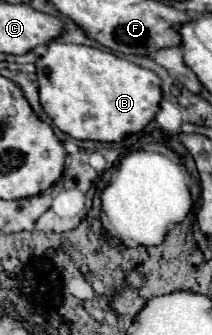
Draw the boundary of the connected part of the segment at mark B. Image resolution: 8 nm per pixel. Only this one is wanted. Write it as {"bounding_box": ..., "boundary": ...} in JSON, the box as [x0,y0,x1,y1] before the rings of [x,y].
{"bounding_box":[36,40,162,142],"boundary":[[[54,40],[48,44],[46,56],[36,62],[40,104],[44,112],[52,118],[52,122],[66,134],[78,140],[96,140],[96,142],[120,142],[128,134],[140,132],[160,110],[162,102],[162,86],[160,78],[152,74],[152,70],[140,68],[124,58],[114,56],[112,52],[104,52],[92,46],[82,44],[66,44]]]}

